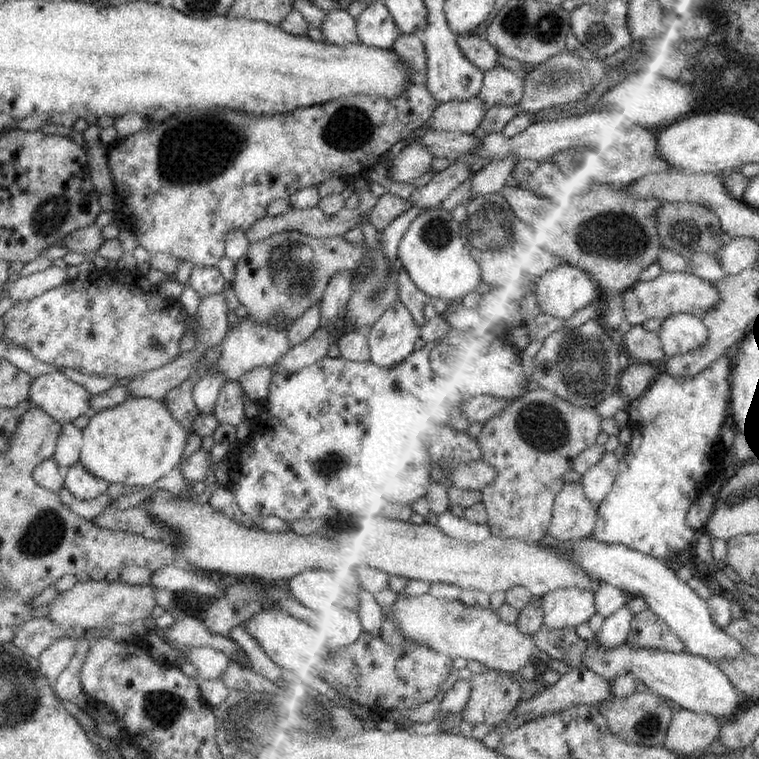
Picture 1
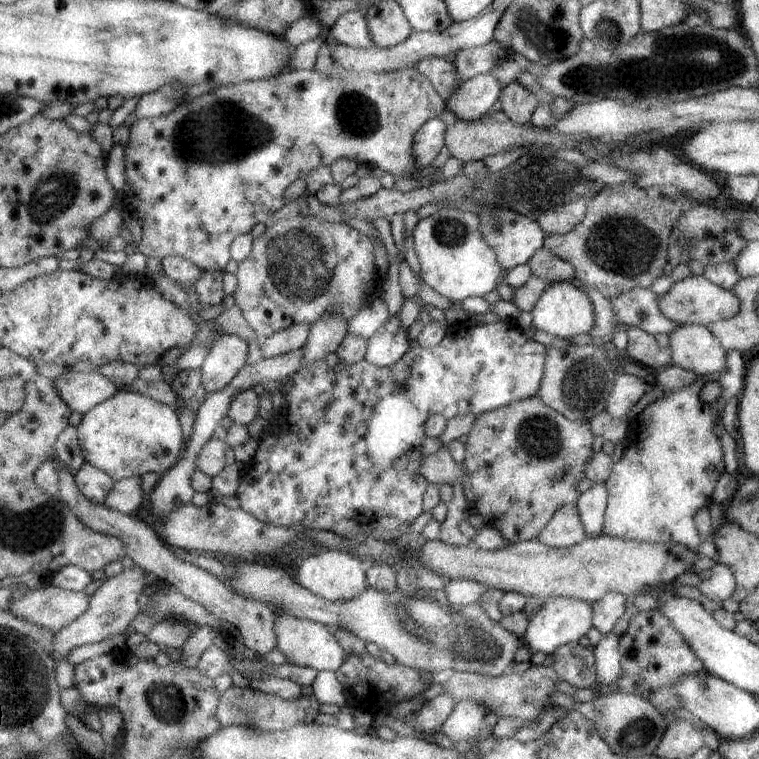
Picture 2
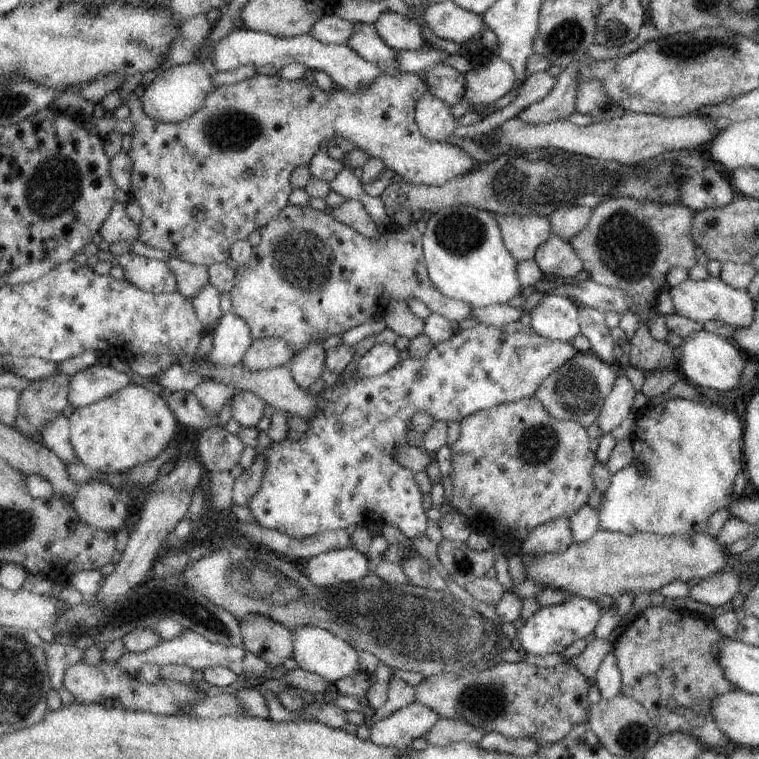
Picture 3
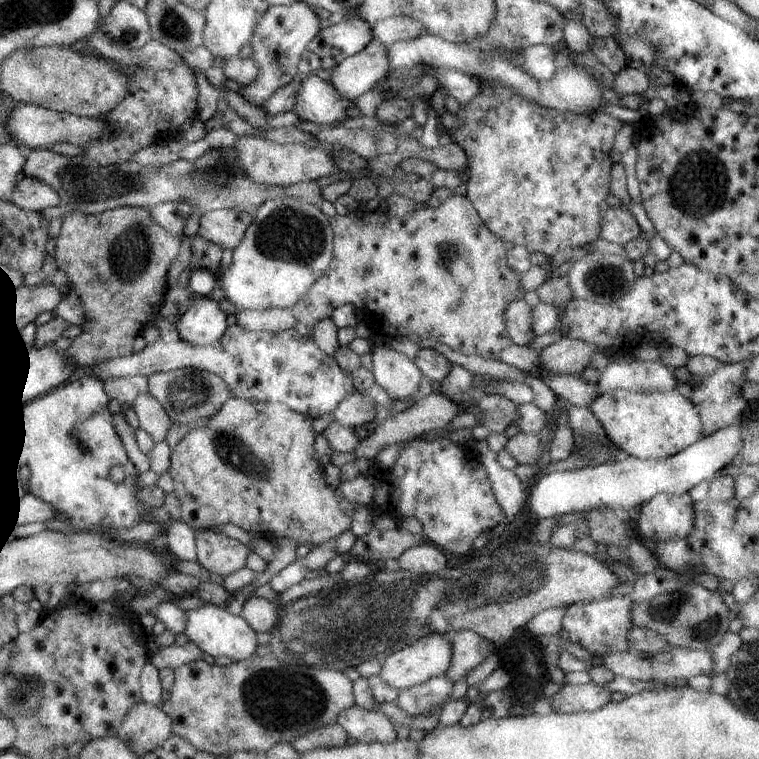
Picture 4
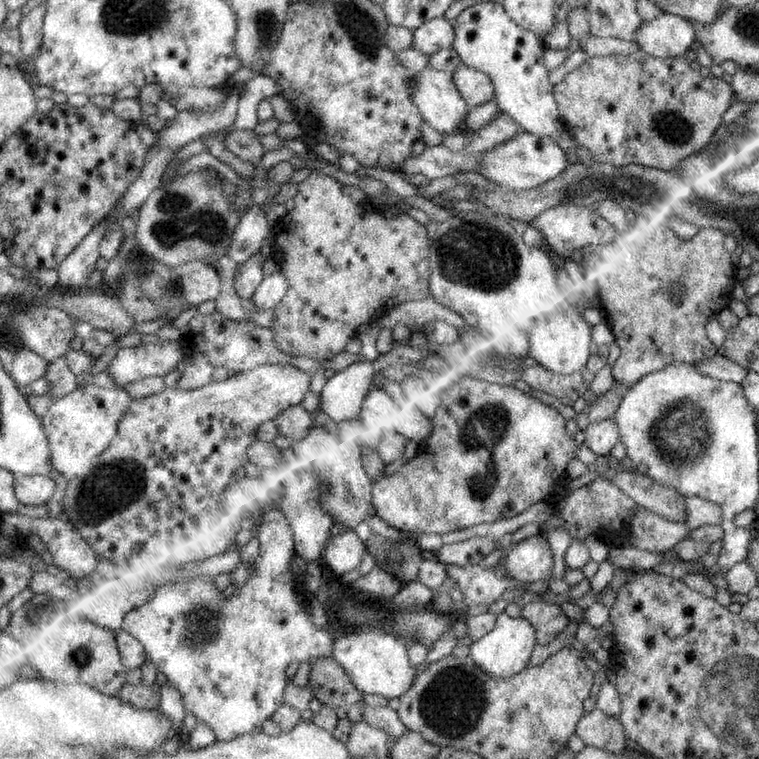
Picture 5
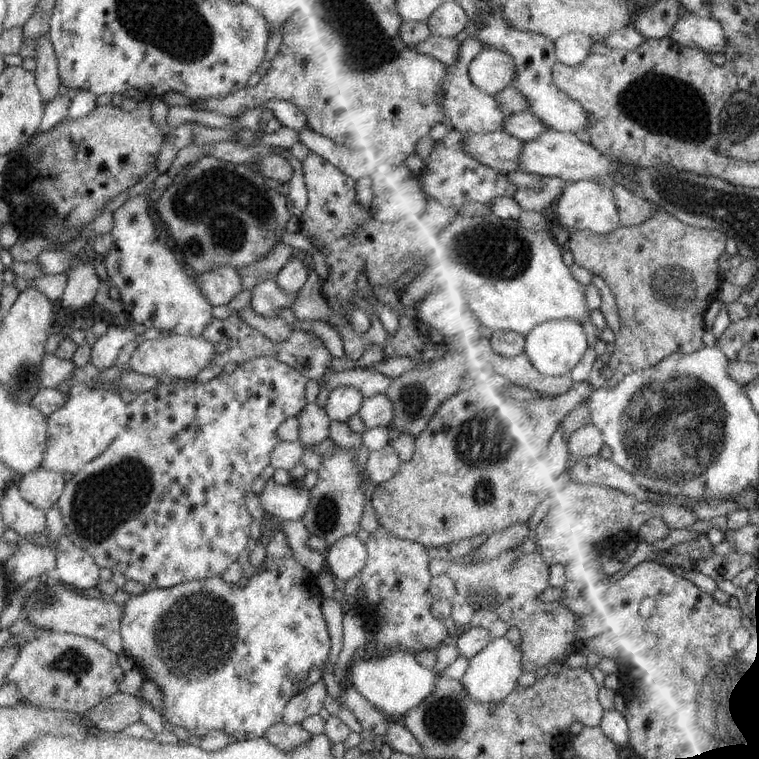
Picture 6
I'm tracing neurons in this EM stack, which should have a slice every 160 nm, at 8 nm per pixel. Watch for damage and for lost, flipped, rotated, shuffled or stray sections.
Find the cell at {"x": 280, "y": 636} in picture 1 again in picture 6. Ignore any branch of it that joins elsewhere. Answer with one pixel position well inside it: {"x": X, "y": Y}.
{"x": 396, "y": 684}

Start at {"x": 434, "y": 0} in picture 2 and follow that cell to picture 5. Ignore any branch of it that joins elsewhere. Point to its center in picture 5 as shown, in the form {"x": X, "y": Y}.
{"x": 485, "y": 39}

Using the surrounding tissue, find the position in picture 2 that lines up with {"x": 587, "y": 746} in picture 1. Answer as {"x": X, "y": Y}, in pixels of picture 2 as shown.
{"x": 584, "y": 752}

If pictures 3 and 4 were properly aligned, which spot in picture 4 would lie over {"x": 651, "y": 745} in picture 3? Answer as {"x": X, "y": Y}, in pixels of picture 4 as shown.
{"x": 107, "y": 745}

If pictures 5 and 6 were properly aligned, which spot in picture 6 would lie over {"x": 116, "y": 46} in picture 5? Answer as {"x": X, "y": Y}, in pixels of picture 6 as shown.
{"x": 124, "y": 49}

